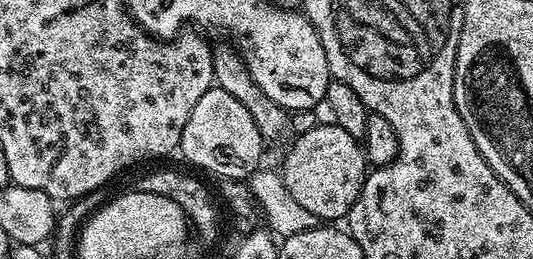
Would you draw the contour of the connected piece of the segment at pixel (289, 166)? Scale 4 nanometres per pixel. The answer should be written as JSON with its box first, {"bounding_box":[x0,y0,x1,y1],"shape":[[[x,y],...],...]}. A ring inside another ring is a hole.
{"bounding_box":[279,121,367,221],"shape":[[[332,121],[309,127],[290,147],[285,155],[285,164],[279,167],[281,179],[287,185],[287,193],[307,209],[318,221],[341,221],[365,184],[367,160],[362,144],[347,129]]]}

